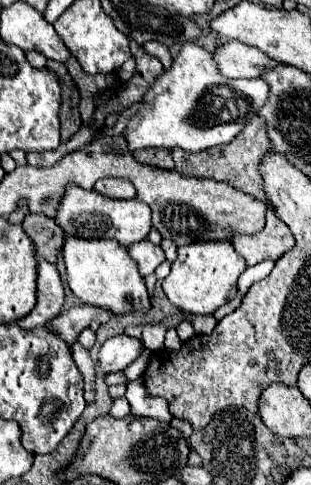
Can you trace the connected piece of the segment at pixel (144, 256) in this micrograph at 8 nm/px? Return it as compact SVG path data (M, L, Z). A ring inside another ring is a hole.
M147 239L133 243L133 245L127 249L127 253L129 253L129 257L133 257L133 261L137 263L139 273L141 273L143 277L151 275L151 273L155 271L155 267L165 261L163 249L161 249L159 245L149 243Z

